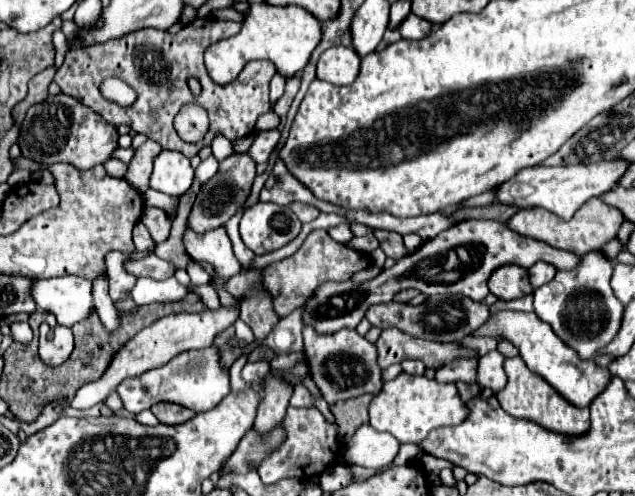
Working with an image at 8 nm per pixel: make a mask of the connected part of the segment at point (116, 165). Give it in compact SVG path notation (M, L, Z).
M109 158L103 166L105 166L107 174L109 174L109 176L115 176L115 178L121 178L121 174L127 172L125 162L121 162L121 160L117 160L117 158Z

